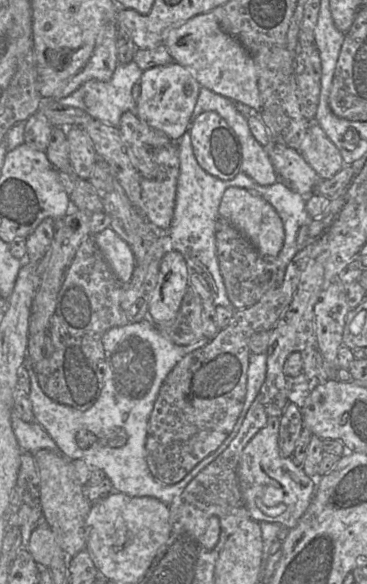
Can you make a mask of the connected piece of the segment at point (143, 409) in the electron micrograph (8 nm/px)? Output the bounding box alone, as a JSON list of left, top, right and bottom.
[28,317,217,505]

